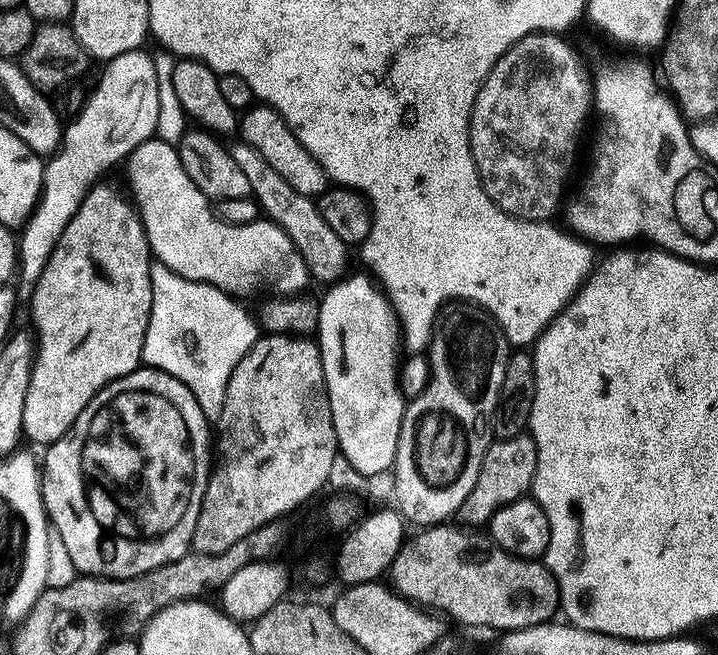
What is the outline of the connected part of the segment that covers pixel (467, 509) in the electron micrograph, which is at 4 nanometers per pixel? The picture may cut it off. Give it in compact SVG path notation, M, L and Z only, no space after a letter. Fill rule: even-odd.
M525 434L509 440L496 440L489 443L488 452L482 462L482 470L478 474L478 482L474 490L470 490L470 498L462 502L458 520L465 529L491 525L494 514L514 502L525 499L532 491L532 483L538 470L538 446L532 441L531 435Z

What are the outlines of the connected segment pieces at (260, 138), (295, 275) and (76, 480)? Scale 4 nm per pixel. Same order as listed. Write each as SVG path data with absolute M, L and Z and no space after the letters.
M253 106L247 109L243 113L238 136L243 143L258 150L258 154L262 154L262 158L266 158L272 169L278 170L278 174L282 174L282 178L286 178L286 182L290 182L290 186L298 190L298 194L319 198L323 192L328 191L330 181L326 170L313 158L310 150L306 150L306 146L298 142L288 123L273 108Z
M153 138L148 140L142 146L138 146L138 150L134 150L134 154L129 156L126 161L126 169L128 168L128 184L132 187L130 191L131 199L134 201L134 207L140 213L140 221L144 223L144 229L148 235L148 241L152 247L152 255L159 263L164 264L174 274L178 274L182 278L186 278L190 282L198 282L199 284L209 284L218 290L222 290L226 295L233 298L245 298L244 296L252 296L255 292L260 292L264 287L268 287L270 291L277 292L277 297L292 298L297 294L304 294L310 285L310 273L306 262L302 258L302 254L296 251L294 242L290 242L290 238L284 233L283 228L279 228L277 224L273 224L267 218L261 218L250 222L246 226L234 226L227 224L220 219L219 215L214 211L213 201L202 194L202 190L198 190L198 186L194 186L194 182L190 182L190 174L186 174L186 170L182 166L182 158L175 143L167 144L161 138Z
M141 366L131 372L126 378L114 381L106 386L82 410L78 422L62 437L57 444L47 449L48 457L42 460L42 483L44 486L44 508L55 535L64 543L64 552L72 559L77 573L86 576L98 576L109 580L129 580L135 576L145 576L167 564L178 562L178 558L189 555L193 551L192 539L194 530L198 526L198 514L202 514L202 502L208 489L208 478L214 467L214 432L210 429L210 422L198 406L198 398L190 394L190 390L178 378L157 368Z

